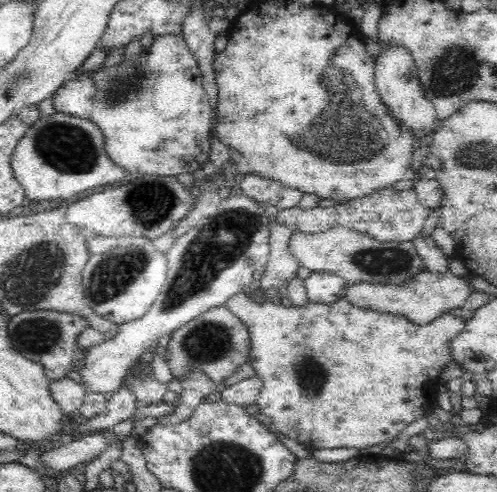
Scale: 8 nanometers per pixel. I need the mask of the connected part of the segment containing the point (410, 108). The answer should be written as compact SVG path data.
M390 47L384 49L375 58L374 63L374 84L377 88L380 99L388 115L400 121L400 125L410 129L414 133L414 140L422 138L432 132L438 120L432 102L424 97L424 91L420 87L420 77L416 69L416 61L412 59L412 53L404 47Z

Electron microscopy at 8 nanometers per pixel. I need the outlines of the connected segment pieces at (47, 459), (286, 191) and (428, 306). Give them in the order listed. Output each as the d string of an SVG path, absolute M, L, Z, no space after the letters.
M102 430L94 431L85 437L40 452L40 461L52 470L68 471L80 463L91 463L106 451L108 442L109 439L104 437Z
M253 173L240 176L238 181L245 196L259 204L276 207L278 211L297 207L303 196L300 190L283 186L280 182Z
M427 269L416 274L406 284L381 284L378 282L356 282L356 284L345 284L344 298L353 306L362 307L366 310L380 311L400 315L410 323L426 325L436 321L441 315L457 313L464 306L468 296L472 294L473 287L465 278L446 274L434 274Z

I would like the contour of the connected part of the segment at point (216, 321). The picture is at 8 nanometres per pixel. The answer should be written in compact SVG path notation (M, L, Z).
M226 306L204 312L200 317L192 319L171 332L169 345L166 345L167 362L173 378L186 376L188 370L201 370L212 382L221 383L224 379L232 376L239 366L249 360L250 333L246 326Z

